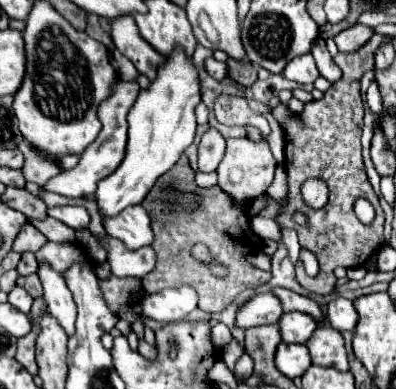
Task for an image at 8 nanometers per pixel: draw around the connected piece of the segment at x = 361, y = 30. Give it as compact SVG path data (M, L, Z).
M356 24L344 32L340 32L334 42L338 44L338 50L340 52L354 52L358 50L360 46L364 46L374 34L374 28L366 26L366 24Z

